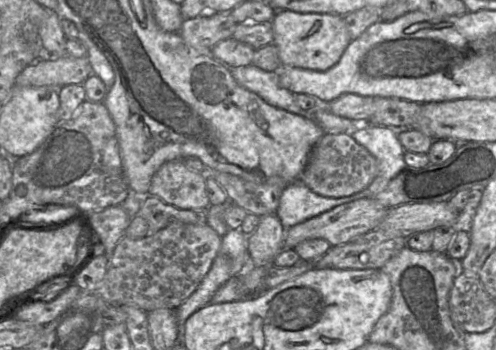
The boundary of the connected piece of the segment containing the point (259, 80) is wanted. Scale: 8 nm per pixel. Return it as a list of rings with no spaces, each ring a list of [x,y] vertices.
[[[252,64],[226,67],[240,86],[257,94],[266,103],[314,120],[314,112],[300,108],[295,101],[295,94],[280,85],[278,71],[267,72]]]

